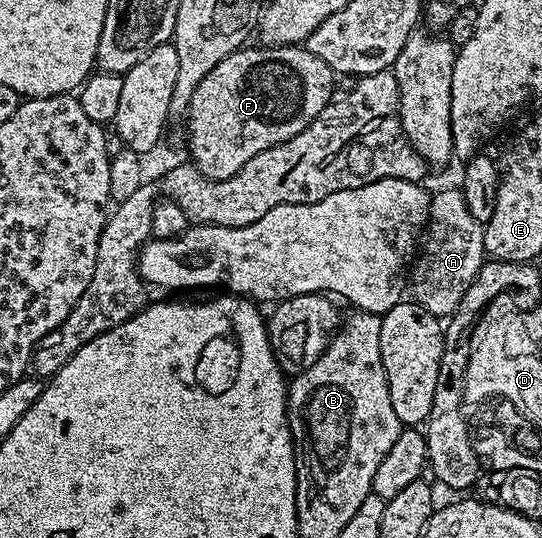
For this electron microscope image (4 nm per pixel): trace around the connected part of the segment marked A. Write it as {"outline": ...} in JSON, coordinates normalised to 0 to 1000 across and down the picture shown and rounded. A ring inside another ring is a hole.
{"outline":[[[854,351],[812,353],[795,362],[795,372],[786,433],[756,502],[756,546],[760,539],[758,552],[786,572],[786,580],[830,587],[897,485],[893,424],[889,414],[875,409],[875,401],[867,401]]]}

